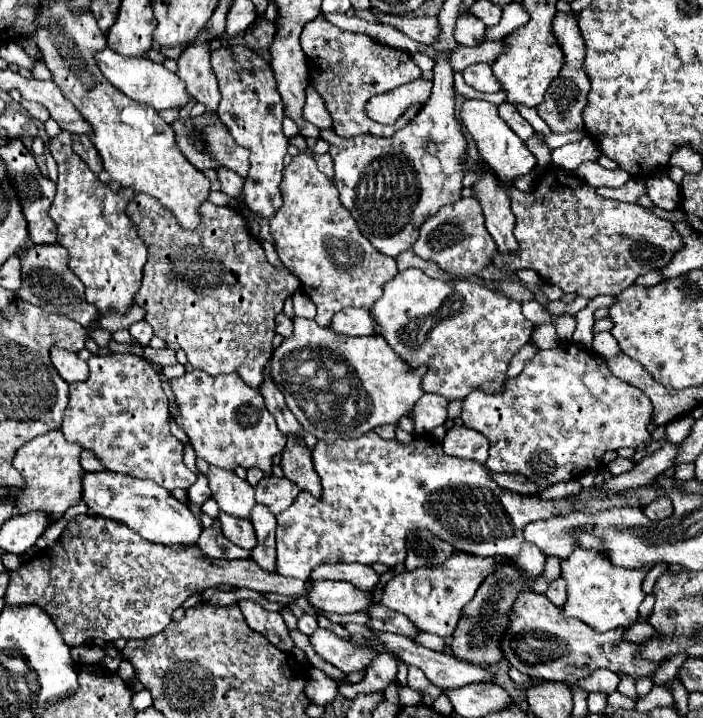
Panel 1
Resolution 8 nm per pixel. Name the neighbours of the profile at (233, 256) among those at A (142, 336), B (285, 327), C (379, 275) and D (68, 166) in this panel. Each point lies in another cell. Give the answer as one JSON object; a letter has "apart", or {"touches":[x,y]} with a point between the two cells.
{"A":{"touches":[149,325]},"B":{"touches":[275,322]},"C":{"touches":[297,277]},"D":{"touches":[141,241]}}

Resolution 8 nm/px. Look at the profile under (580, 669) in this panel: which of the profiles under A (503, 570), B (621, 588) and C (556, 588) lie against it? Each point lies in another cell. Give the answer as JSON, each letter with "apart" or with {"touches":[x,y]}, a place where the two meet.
{"A":{"touches":[509,620]},"B":{"touches":[591,625]},"C":{"touches":[552,601]}}

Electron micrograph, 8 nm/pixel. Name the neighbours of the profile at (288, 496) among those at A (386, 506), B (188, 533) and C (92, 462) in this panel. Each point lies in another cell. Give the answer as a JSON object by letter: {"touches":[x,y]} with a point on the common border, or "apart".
{"A":{"touches":[291,504]},"B":"apart","C":"apart"}

